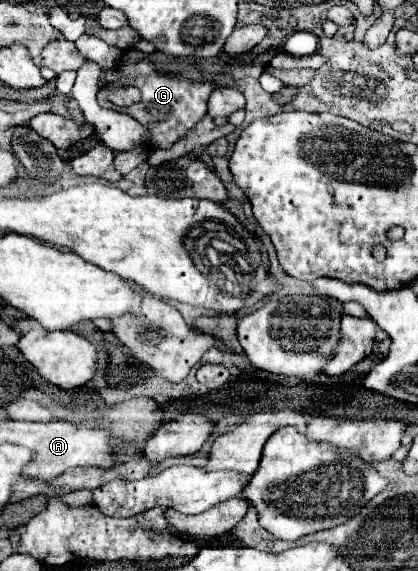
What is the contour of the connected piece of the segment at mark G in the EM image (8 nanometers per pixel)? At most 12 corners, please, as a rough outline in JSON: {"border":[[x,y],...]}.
{"border":[[150,61],[116,67],[118,85],[142,101],[98,105],[140,121],[154,147],[172,147],[204,115],[210,81],[156,71]]}

